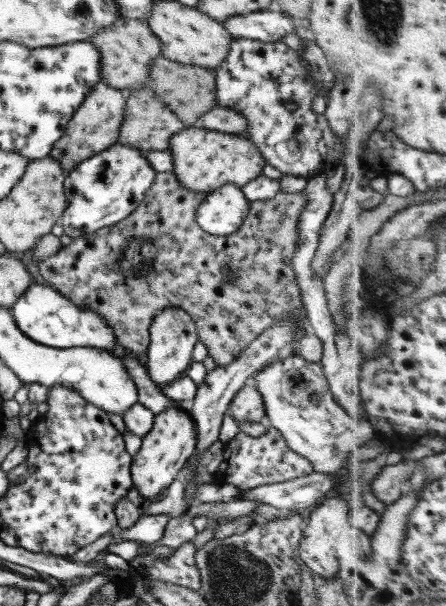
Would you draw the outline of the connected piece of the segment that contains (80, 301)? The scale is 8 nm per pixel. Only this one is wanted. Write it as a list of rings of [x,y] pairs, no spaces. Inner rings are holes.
[[[173,171],[157,172],[155,173],[152,185],[150,185],[150,188],[146,191],[142,202],[138,204],[127,218],[118,221],[117,224],[114,224],[113,226],[100,228],[98,231],[72,239],[71,244],[61,247],[53,256],[50,256],[37,264],[38,274],[44,278],[44,281],[48,283],[49,287],[55,289],[64,297],[69,298],[70,301],[76,303],[78,307],[88,307],[90,311],[98,313],[98,315],[100,315],[100,317],[112,327],[112,333],[114,333],[114,337],[116,337],[117,344],[120,344],[120,346],[123,346],[126,350],[134,353],[134,355],[146,353],[149,343],[149,324],[152,322],[154,314],[164,306],[178,307],[190,315],[190,319],[192,319],[192,323],[194,323],[196,329],[196,336],[207,349],[207,354],[212,358],[216,367],[226,367],[234,360],[237,360],[241,356],[244,348],[250,344],[250,341],[254,340],[258,334],[262,334],[266,328],[270,328],[270,326],[272,326],[276,320],[280,320],[282,316],[294,316],[294,318],[298,320],[296,321],[296,328],[298,329],[296,329],[296,333],[294,333],[294,339],[292,339],[291,344],[286,346],[277,357],[270,362],[267,362],[264,366],[268,367],[284,357],[296,355],[298,348],[297,341],[306,334],[306,331],[309,331],[307,328],[305,308],[301,301],[299,287],[295,280],[296,276],[294,276],[291,262],[294,250],[297,248],[298,238],[295,227],[297,224],[298,213],[302,211],[302,207],[304,207],[304,203],[306,203],[304,192],[300,191],[294,192],[294,194],[286,194],[286,192],[280,192],[280,190],[278,190],[270,200],[256,200],[256,202],[249,203],[248,215],[243,224],[238,228],[237,232],[226,237],[214,237],[208,235],[206,232],[203,232],[198,227],[198,224],[196,224],[196,221],[193,220],[194,208],[198,206],[204,198],[206,198],[205,193],[192,192],[192,190],[188,190],[188,188],[182,188],[180,182],[176,180]],[[228,267],[232,269],[232,273],[234,273],[236,278],[236,281],[231,284],[225,284],[222,281],[224,271],[230,271],[228,270]]]

